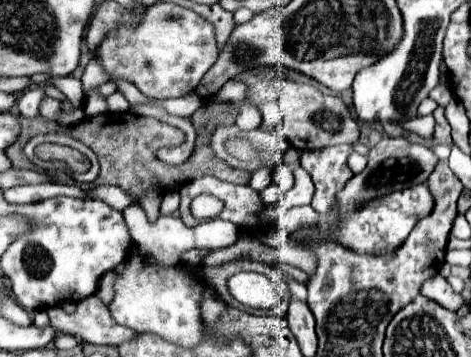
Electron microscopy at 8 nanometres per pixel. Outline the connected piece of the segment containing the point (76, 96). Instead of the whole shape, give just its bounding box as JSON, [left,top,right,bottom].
[52,75,85,109]

